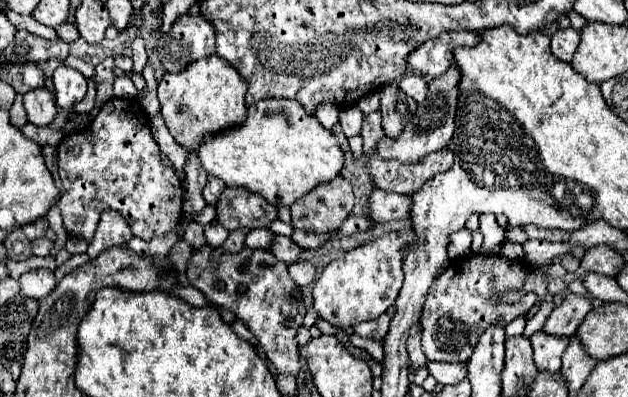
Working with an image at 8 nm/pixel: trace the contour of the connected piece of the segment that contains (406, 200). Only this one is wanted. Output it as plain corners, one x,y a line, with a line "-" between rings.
374,189
370,195
370,215
374,215
374,221
386,223
394,219
410,219
412,211
412,199
410,195
402,193
388,193

